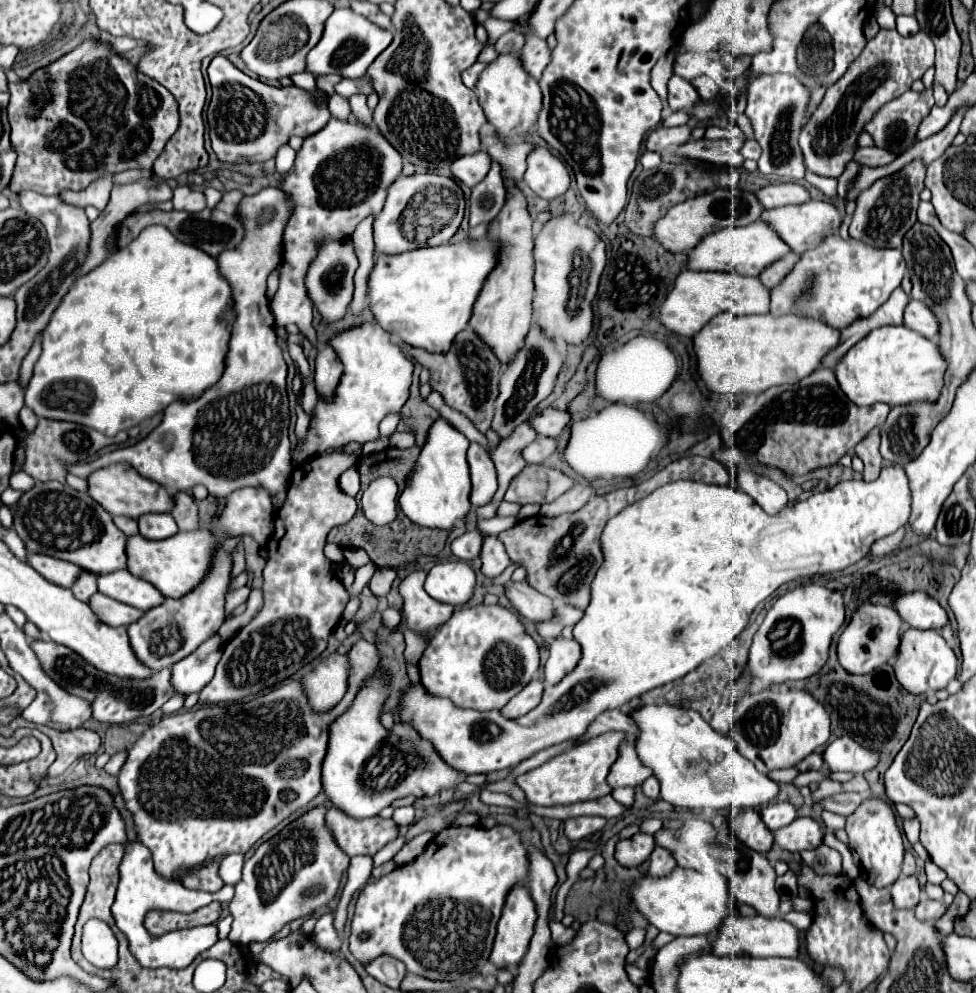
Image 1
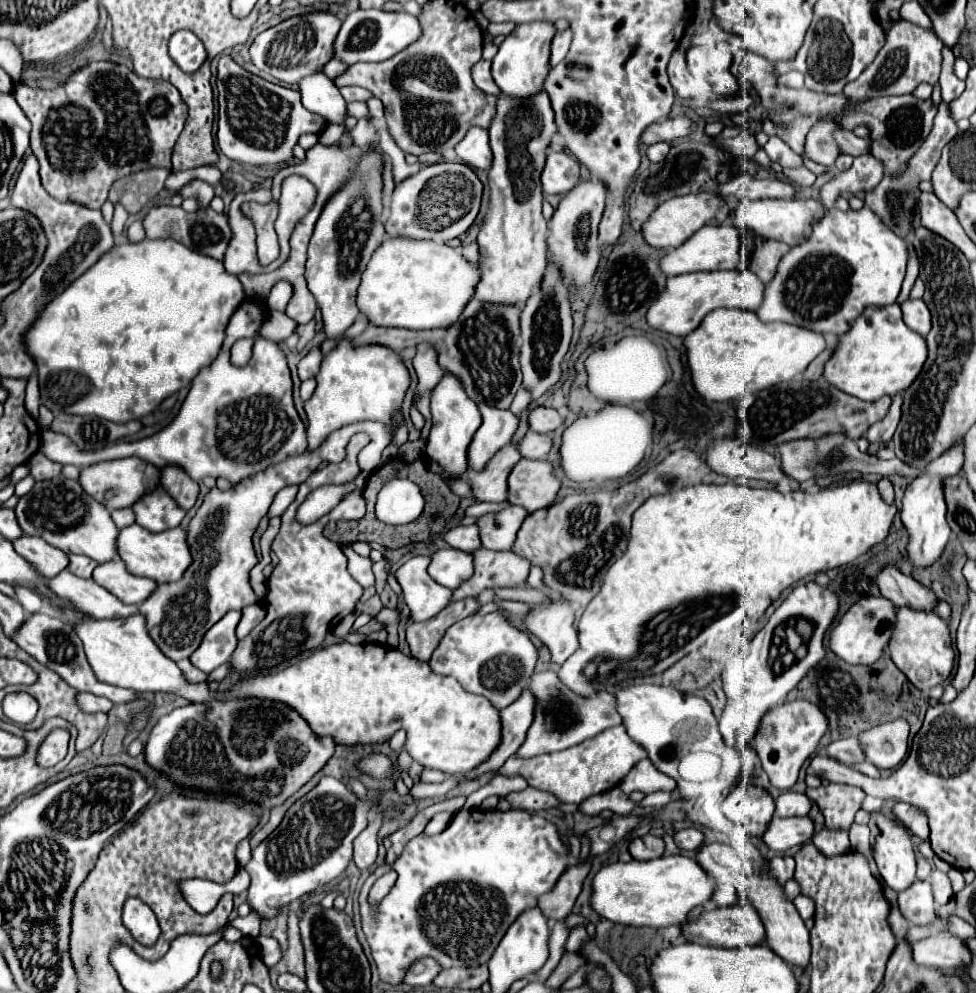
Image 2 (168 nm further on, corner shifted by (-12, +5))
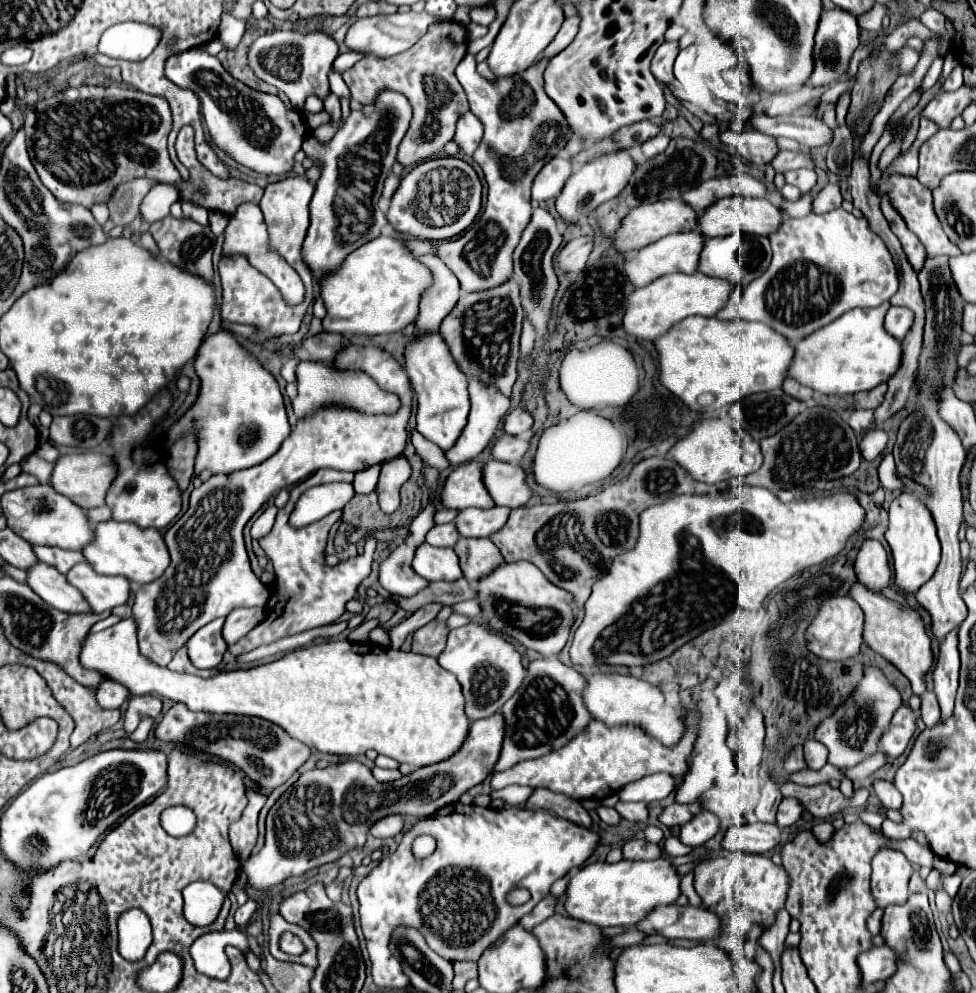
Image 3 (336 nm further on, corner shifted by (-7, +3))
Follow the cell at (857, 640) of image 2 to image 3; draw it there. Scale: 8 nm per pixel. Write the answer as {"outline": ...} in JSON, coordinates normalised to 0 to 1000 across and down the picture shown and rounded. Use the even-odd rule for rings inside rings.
{"outline":[[[851,601],[847,603],[835,625],[827,631],[827,652],[831,658],[839,660],[841,664],[847,666],[868,666],[874,664],[882,658],[882,650],[884,650],[884,631],[886,631],[886,619],[884,613],[880,611],[880,607],[876,607],[876,603],[872,601]]]}

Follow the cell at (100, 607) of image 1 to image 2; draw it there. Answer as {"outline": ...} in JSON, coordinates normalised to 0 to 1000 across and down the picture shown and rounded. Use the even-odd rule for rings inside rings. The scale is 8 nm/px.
{"outline":[[[68,573],[66,577],[49,583],[49,593],[96,623],[121,623],[141,615],[141,609],[127,609],[98,585],[82,583]]]}

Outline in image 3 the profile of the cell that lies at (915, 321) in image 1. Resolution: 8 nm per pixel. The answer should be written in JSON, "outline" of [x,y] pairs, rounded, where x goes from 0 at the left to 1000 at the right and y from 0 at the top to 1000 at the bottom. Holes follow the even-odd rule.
{"outline":[[[911,309],[909,317],[907,317],[907,329],[919,341],[927,341],[927,337],[933,333],[935,325],[938,325],[938,315],[929,309]]]}

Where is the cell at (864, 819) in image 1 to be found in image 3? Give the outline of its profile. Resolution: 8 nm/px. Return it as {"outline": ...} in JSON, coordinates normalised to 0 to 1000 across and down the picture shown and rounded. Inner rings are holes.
{"outline":[[[903,853],[901,859],[894,863],[892,879],[892,897],[897,901],[899,913],[907,915],[913,909],[927,909],[931,903],[933,879],[935,873],[923,857]]]}

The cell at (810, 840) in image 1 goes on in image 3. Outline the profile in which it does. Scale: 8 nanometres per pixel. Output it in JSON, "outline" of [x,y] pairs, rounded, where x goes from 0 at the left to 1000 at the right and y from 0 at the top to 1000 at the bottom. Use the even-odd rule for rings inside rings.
{"outline":[[[773,821],[761,833],[749,833],[741,845],[741,853],[757,859],[788,859],[800,849],[800,835],[796,829],[780,829]],[[765,829],[765,831],[763,831]]]}

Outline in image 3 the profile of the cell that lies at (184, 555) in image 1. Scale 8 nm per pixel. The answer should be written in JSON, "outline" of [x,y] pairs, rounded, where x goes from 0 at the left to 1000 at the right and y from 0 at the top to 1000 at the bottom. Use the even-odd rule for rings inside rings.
{"outline":[[[110,525],[97,529],[97,547],[87,551],[85,559],[91,569],[97,571],[103,579],[126,579],[136,587],[155,587],[167,579],[167,575],[175,569],[175,561],[163,533],[144,533],[138,527],[122,527]]]}

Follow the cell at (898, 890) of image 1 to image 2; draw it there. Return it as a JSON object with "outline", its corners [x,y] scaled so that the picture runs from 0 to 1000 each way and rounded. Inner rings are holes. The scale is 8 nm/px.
{"outline":[[[939,887],[928,897],[920,899],[920,915],[934,932],[955,932],[959,927],[959,915],[955,905],[955,893],[951,887]]]}

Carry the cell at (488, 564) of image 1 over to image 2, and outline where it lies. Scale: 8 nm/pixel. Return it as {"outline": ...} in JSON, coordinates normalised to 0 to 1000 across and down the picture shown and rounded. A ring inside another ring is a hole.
{"outline":[[[523,509],[510,517],[498,517],[490,521],[494,549],[506,555],[520,555],[539,519],[541,515],[537,511]]]}

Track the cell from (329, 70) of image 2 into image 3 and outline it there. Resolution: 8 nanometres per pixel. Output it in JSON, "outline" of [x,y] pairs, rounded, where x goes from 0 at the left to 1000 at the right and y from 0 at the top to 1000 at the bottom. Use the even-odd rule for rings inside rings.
{"outline":[[[356,51],[356,53],[349,53],[345,59],[343,59],[343,63],[341,63],[341,69],[345,72],[345,74],[349,74],[349,72],[356,72],[358,67],[362,67],[368,59],[370,59],[372,55],[364,55],[364,53],[360,53],[360,51]]]}

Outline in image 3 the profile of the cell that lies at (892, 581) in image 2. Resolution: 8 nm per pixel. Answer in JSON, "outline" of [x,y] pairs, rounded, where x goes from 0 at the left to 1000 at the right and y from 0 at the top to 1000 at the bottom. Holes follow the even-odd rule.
{"outline":[[[886,545],[876,565],[876,577],[880,587],[892,595],[905,595],[913,589],[915,577],[911,573],[909,555],[901,545]]]}

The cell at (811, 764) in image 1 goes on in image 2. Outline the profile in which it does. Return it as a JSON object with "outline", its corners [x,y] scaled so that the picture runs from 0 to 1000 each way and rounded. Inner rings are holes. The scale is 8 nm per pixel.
{"outline":[[[869,742],[869,744],[861,744],[861,746],[852,746],[848,750],[848,760],[859,764],[861,768],[871,770],[871,772],[877,772],[879,768],[887,766],[885,756],[881,754],[879,742]]]}

